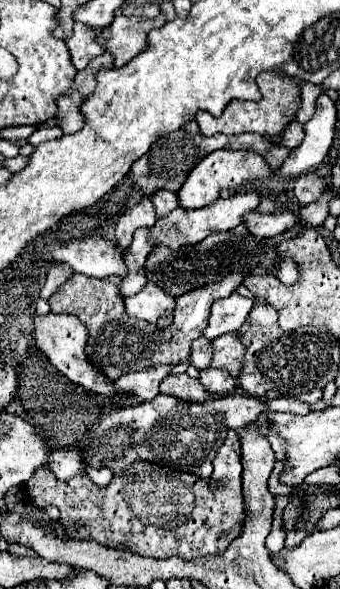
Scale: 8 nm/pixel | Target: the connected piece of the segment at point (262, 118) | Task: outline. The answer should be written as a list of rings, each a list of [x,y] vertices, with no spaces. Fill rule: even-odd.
[[[261,73],[257,77],[259,89],[263,93],[261,101],[231,101],[221,117],[213,117],[207,111],[199,111],[195,115],[195,121],[201,127],[201,133],[205,137],[211,137],[215,133],[223,133],[223,135],[241,135],[241,133],[259,133],[263,137],[275,137],[279,133],[283,133],[283,129],[297,119],[297,109],[301,105],[301,83],[291,79],[291,77],[283,77],[277,73]]]

